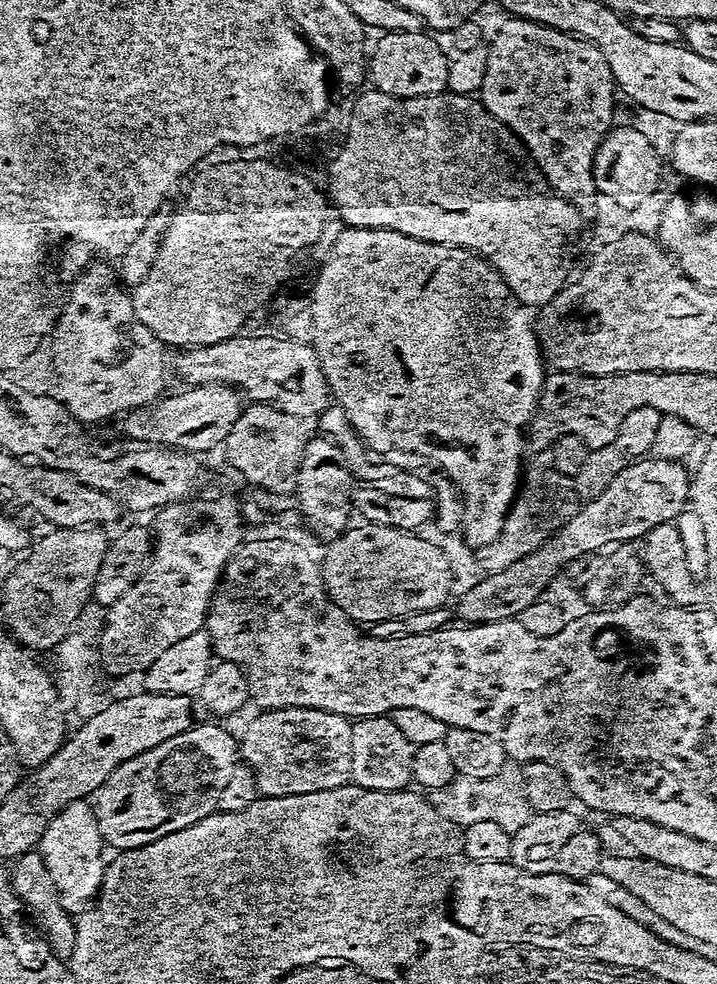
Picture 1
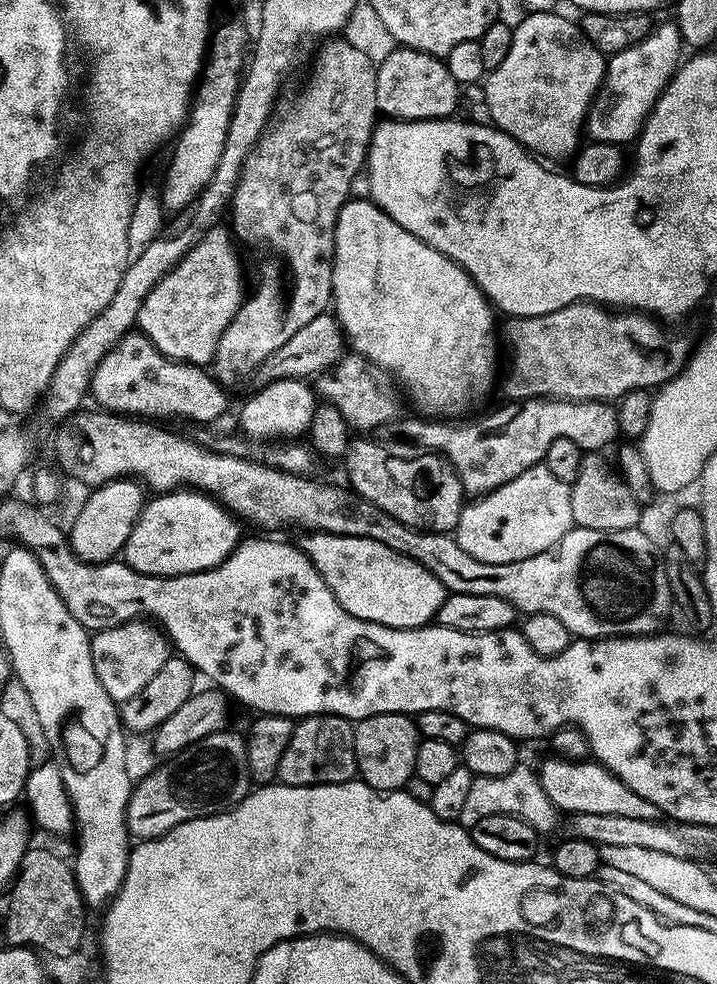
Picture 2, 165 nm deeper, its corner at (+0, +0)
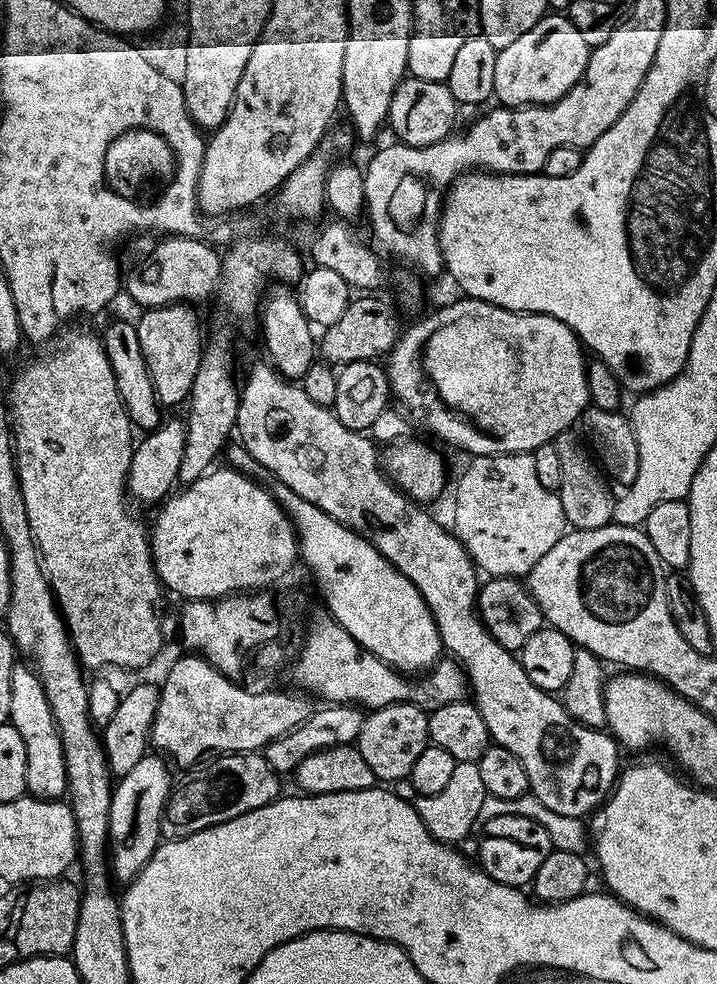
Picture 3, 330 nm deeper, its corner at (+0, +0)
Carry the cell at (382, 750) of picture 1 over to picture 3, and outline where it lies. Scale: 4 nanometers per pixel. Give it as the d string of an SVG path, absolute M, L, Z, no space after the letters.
M391 704L385 708L369 711L364 717L364 725L358 734L355 747L366 758L366 766L374 770L377 781L404 780L411 777L418 754L427 748L428 712L416 704Z

